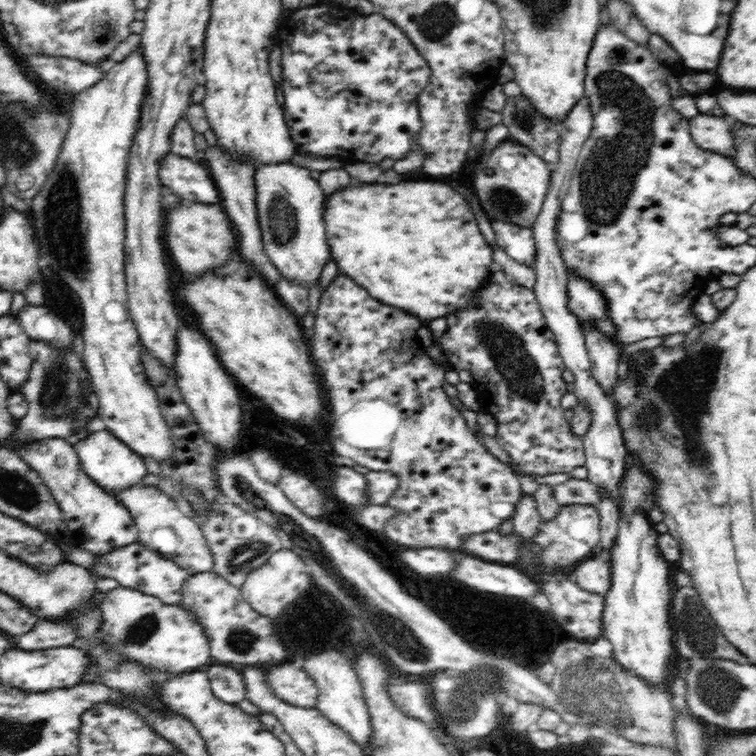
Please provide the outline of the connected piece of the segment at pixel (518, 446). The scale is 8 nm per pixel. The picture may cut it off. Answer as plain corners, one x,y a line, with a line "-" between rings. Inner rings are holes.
503,272
491,273
486,286
474,296
474,302
462,310
454,310
452,314
446,316
446,322
448,322
448,330
435,341
435,344
444,352
449,362
453,365
453,370
468,370
472,376
472,385
479,393
480,410
484,413
490,414
496,419
496,436
495,439
510,456
511,460
519,465
519,468
525,472
525,474
538,476
548,476
548,474
558,474
558,472
571,472
578,466
585,466
586,453
583,445
583,437
576,436
570,428
569,421
564,418
566,410
562,409
560,405
560,399
567,393
566,382
562,379
562,372
565,369
565,362
560,356
559,347
556,343
554,334
548,328
546,319
542,315
540,304
536,299
536,296
532,289
519,286
512,282
508,276

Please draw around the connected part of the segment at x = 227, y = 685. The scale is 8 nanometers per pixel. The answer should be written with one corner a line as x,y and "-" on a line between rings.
211,663
204,670
216,698
233,705
246,699
246,683
239,667

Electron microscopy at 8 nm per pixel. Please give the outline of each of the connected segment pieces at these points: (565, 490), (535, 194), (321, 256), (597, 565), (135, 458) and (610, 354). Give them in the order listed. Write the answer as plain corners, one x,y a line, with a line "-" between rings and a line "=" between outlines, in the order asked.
571,477
568,481
552,486
554,497
560,506
571,504
585,504
598,506
600,502
600,491
598,487
588,479
576,479
=
512,140
500,142
489,154
484,168
476,172
475,178
469,179
475,186
475,201
484,204
482,208
487,216
501,216
507,222
531,228
548,194
552,166
526,146
=
291,161
264,164
254,172
262,247
284,279
306,289
320,279
324,264
331,256
323,217
326,196
310,172
=
596,551
592,556
580,560
568,575
582,590
604,597
610,590
608,557
604,551
=
106,428
88,433
86,437
78,440
73,447
84,472
110,495
118,494
130,486
138,484
144,475
148,474
144,459
=
586,327
583,334
591,362
592,376
611,400
611,388
618,378
616,374
618,374
618,360
621,352
596,327

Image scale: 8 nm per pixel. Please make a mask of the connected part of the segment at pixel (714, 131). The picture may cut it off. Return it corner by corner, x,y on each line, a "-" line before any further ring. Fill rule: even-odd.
698,114
689,118
689,131
700,148
728,157
735,151
733,128
739,124
724,116

